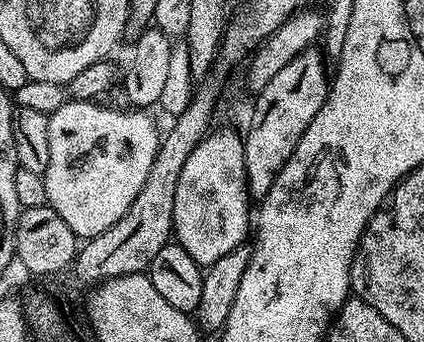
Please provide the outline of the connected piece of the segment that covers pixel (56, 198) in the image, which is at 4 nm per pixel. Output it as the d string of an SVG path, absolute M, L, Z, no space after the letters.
M68 99L61 107L49 114L49 167L45 167L42 177L47 195L46 204L50 205L65 223L75 232L76 238L90 239L109 231L125 211L137 199L145 179L153 167L153 161L161 144L161 129L155 126L150 112L142 108L110 109L98 105L95 99Z

